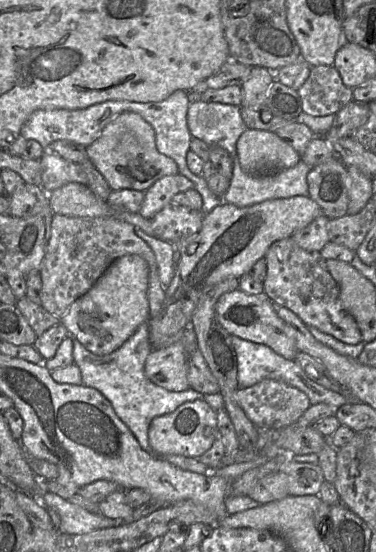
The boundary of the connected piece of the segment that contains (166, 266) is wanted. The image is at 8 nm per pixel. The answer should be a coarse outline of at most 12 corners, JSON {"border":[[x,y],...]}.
{"border":[[137,226],[157,263],[165,291],[173,279],[180,252],[172,243],[157,239]]}

